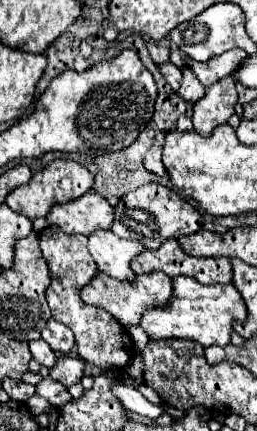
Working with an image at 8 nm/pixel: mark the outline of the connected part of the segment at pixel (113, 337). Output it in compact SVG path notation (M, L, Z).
M48 225L44 231L38 233L38 239L42 255L52 273L52 283L46 291L46 301L50 305L52 317L74 331L76 351L80 359L96 365L98 369L124 369L136 355L132 337L112 315L106 315L106 311L98 311L98 307L90 307L80 299L80 289L100 273L94 259L88 253L86 235L68 235L60 227Z

